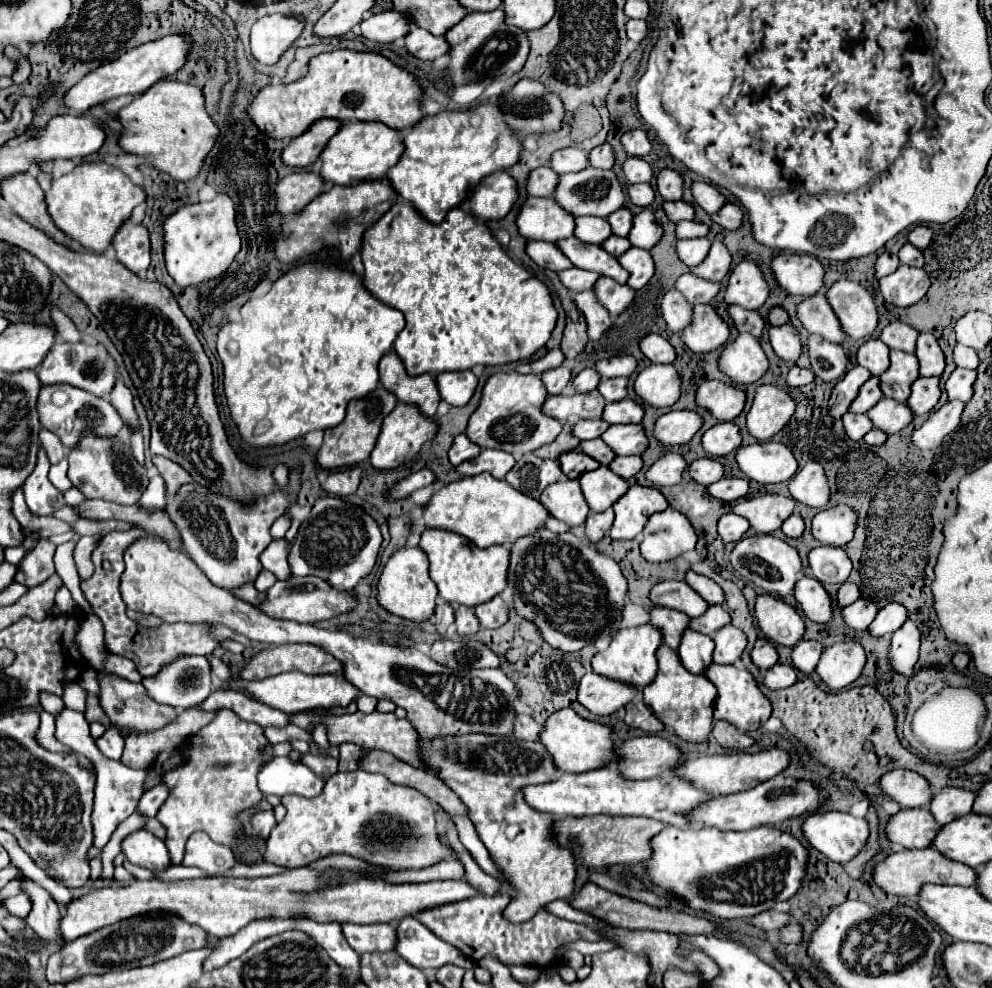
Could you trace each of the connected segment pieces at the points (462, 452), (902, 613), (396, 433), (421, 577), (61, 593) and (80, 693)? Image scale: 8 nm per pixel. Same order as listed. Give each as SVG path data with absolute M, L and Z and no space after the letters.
M461 433L461 435L457 435L457 437L455 437L453 447L449 449L449 461L457 467L459 463L463 463L463 461L467 461L467 459L477 457L477 455L479 455L479 451L481 451L481 447L479 447L479 445L475 445L473 441L469 441L469 439Z
M889 603L877 613L875 621L869 625L869 633L879 637L891 635L905 623L905 619L907 619L907 609L903 609L903 605L899 603Z
M399 403L383 421L381 435L379 435L377 445L375 445L373 453L371 453L371 465L377 467L377 469L401 467L403 463L409 463L411 459L415 459L415 455L419 453L423 443L425 441L433 441L437 433L439 433L439 425L437 425L435 419L423 417L423 413L419 413L415 409L415 405Z
M403 547L393 553L379 579L379 603L397 617L411 621L425 621L433 615L437 605L437 589L431 577L427 577L427 555L419 547Z
M61 585L61 587L57 589L55 603L57 603L57 607L61 609L61 613L73 613L73 611L77 609L77 603L71 599L71 593L69 593L69 589L67 589L65 585Z
M78 682L67 683L62 699L66 707L84 713L86 709L86 694L87 692Z

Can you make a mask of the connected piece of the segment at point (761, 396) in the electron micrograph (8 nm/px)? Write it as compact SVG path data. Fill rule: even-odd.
M759 385L751 411L747 413L747 429L757 441L769 441L795 415L795 401L787 391L775 385Z

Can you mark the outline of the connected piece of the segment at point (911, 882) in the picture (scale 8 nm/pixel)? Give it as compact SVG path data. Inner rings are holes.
M911 849L911 851L899 851L889 855L883 863L877 865L875 869L875 883L885 889L891 895L899 895L899 897L911 897L917 895L919 889L927 883L939 883L939 885L975 885L975 869L967 867L967 865L959 865L955 861L947 861L947 857L943 857L937 849Z

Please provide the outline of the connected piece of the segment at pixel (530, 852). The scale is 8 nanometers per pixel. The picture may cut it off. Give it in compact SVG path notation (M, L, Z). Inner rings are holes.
M461 735L443 737L443 747L437 747L435 741L423 739L421 753L427 765L439 769L437 777L443 779L469 807L469 817L483 845L509 877L515 895L503 911L505 919L511 923L523 923L549 901L571 897L577 875L575 853L555 841L555 835L551 833L551 825L555 825L553 817L547 817L547 813L535 813L535 809L523 801L523 785L539 785L561 775L559 769L555 769L555 761L551 761L547 749L543 749L539 741Z

